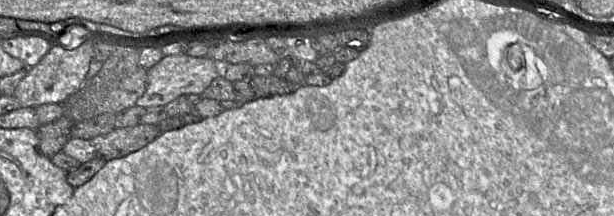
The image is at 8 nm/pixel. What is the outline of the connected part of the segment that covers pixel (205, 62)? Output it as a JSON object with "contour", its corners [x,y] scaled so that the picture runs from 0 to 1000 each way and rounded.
{"contour":[[[300,245],[267,259],[239,329],[239,394],[220,486],[235,500],[267,491],[293,444],[326,440],[344,380],[362,347],[360,301],[340,264],[314,264]]]}

